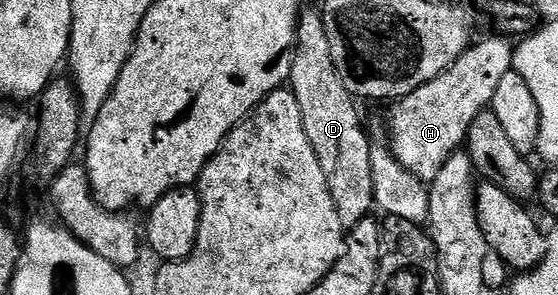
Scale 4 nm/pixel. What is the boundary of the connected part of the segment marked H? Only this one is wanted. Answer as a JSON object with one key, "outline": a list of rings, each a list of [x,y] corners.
{"outline":[[[493,36],[479,45],[478,42],[471,44],[452,67],[436,75],[436,79],[416,87],[416,91],[391,108],[395,108],[390,113],[393,154],[416,179],[429,183],[440,175],[442,164],[463,148],[466,133],[476,115],[493,102],[500,79],[512,72],[515,46],[509,45],[505,36]]]}

